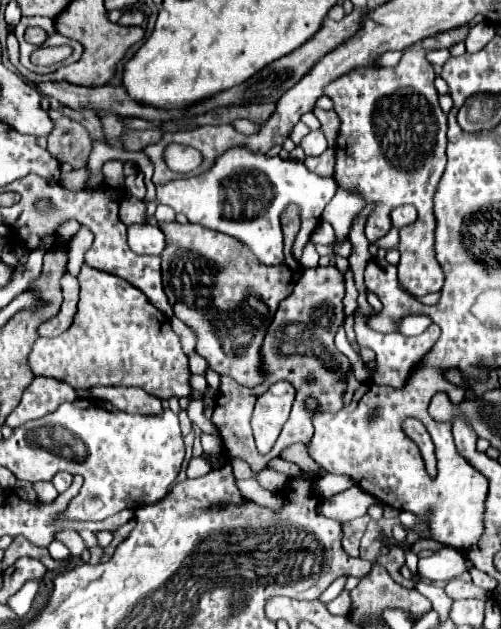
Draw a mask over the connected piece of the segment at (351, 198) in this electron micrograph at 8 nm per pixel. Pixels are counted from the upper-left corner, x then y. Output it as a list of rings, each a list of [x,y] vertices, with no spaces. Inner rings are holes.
[[[339,186],[339,190],[335,192],[335,198],[331,198],[331,202],[327,204],[327,208],[323,212],[323,220],[329,222],[335,230],[337,244],[343,244],[349,238],[353,220],[359,216],[359,212],[365,206],[367,206],[367,202],[363,200],[363,196],[359,196],[357,192],[343,190]]]

